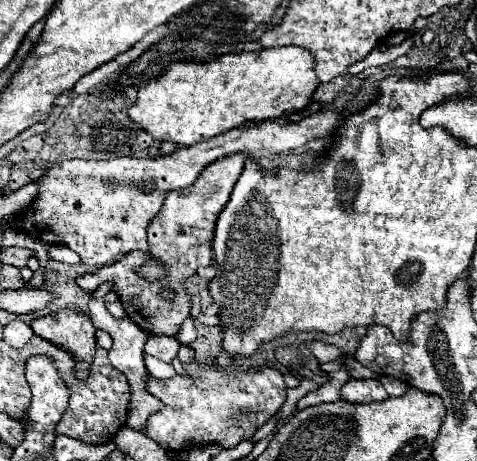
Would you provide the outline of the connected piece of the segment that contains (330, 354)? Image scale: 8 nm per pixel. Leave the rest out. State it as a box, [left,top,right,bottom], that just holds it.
[308,342,340,362]

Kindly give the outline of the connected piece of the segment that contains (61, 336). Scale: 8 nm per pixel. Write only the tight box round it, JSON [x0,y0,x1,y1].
[32,308,96,376]

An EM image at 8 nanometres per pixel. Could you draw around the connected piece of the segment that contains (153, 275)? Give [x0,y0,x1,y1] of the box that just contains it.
[138,258,166,280]

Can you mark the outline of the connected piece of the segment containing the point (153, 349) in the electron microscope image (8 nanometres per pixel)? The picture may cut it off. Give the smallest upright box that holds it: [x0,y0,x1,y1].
[146,336,178,362]

